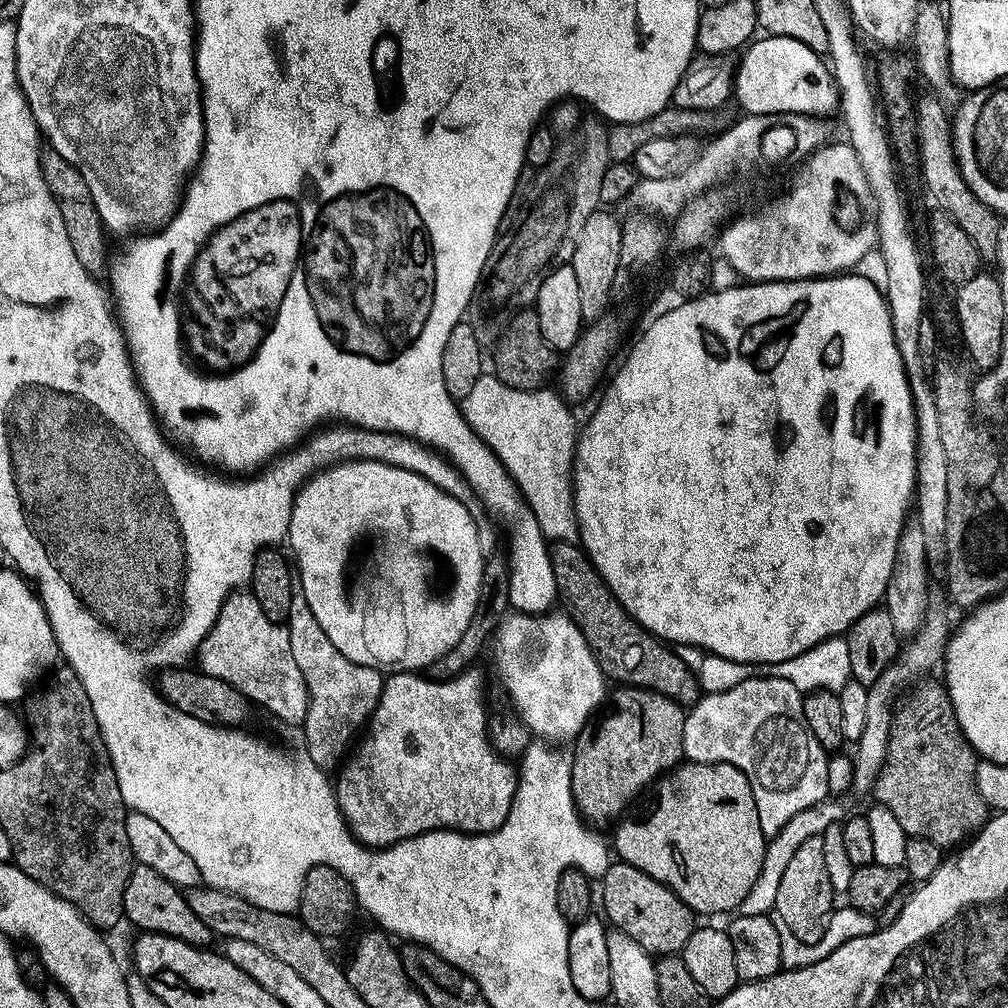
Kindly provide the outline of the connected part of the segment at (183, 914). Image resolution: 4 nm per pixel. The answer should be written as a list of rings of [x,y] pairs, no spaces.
[[[136,864],[130,878],[126,882],[126,898],[124,899],[124,920],[132,923],[140,932],[157,932],[170,938],[178,938],[195,948],[208,948],[214,933],[194,910],[190,910],[188,897],[175,884],[171,884],[158,870],[150,870],[150,866]]]

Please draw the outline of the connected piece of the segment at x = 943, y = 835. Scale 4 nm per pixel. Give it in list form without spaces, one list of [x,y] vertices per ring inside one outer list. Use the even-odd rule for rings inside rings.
[[[932,678],[925,679],[917,683],[895,709],[885,762],[874,787],[875,803],[890,810],[910,838],[929,839],[943,850],[955,849],[971,840],[990,819],[990,807],[976,785],[977,765],[978,757],[958,722],[958,714],[954,714],[947,687],[940,682],[935,684]]]

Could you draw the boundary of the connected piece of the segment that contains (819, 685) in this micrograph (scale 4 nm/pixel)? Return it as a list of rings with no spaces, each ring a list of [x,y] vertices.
[[[832,636],[829,640],[818,642],[810,650],[806,650],[797,656],[791,656],[786,662],[777,664],[747,664],[746,662],[734,662],[730,658],[722,658],[711,654],[704,654],[700,657],[700,663],[695,669],[695,674],[700,682],[700,687],[705,693],[721,692],[738,686],[738,682],[746,682],[757,676],[777,676],[786,678],[786,682],[794,682],[801,694],[810,692],[834,692],[839,694],[842,686],[850,678],[848,671],[848,645],[844,636]]]

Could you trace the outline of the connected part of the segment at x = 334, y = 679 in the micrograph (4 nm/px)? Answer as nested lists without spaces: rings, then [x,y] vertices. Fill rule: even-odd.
[[[294,602],[290,606],[286,627],[290,634],[290,651],[294,653],[294,662],[298,662],[298,670],[302,670],[302,678],[306,678],[308,691],[308,713],[302,725],[302,741],[317,766],[325,770],[335,769],[345,755],[344,747],[353,743],[352,735],[367,725],[368,717],[378,706],[385,673],[379,668],[350,662],[350,658],[326,638],[322,626],[318,626],[318,618],[310,614],[308,604]]]

